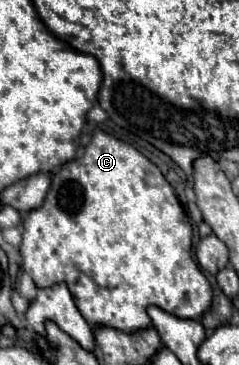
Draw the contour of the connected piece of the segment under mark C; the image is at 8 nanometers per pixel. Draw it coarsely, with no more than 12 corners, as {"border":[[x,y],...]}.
{"border":[[97,129],[21,223],[91,327],[201,319],[213,291],[163,173]]}

